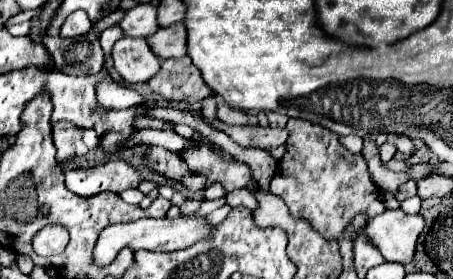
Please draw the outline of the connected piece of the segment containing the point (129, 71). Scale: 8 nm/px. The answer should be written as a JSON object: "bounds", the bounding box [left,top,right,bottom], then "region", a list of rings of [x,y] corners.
{"bounds":[112,37,162,83],"region":[[[122,37],[114,43],[112,61],[114,69],[126,83],[150,81],[162,65],[162,61],[148,47],[146,39],[132,37]]]}

